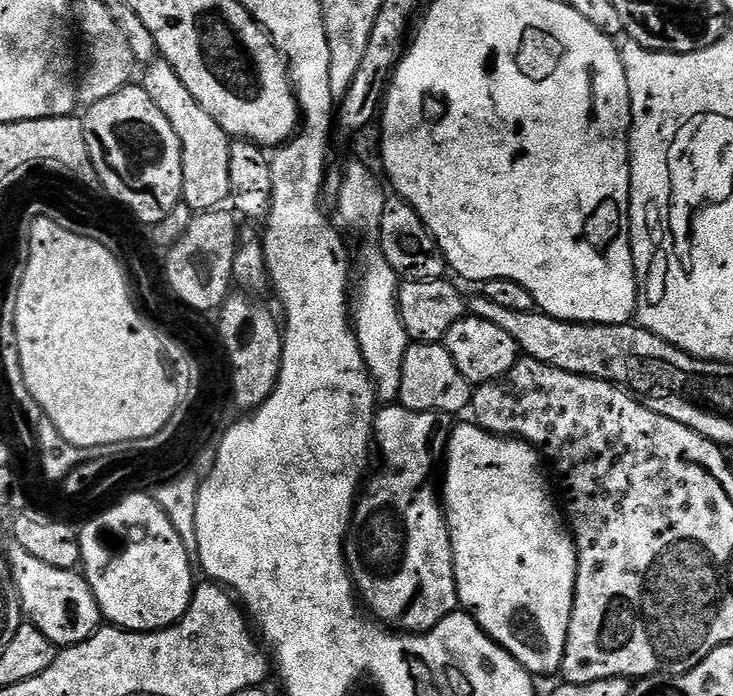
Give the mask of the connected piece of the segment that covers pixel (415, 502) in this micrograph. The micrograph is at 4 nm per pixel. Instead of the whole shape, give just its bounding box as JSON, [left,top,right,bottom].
[344,402,460,633]

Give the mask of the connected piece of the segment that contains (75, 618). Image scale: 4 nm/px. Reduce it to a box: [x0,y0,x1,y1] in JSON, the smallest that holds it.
[6,542,101,646]

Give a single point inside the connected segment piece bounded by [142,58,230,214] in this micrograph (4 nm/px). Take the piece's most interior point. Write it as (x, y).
(205, 146)

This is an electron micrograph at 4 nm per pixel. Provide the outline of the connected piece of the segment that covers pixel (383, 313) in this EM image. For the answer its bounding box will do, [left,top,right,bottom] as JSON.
[354,246,409,402]

